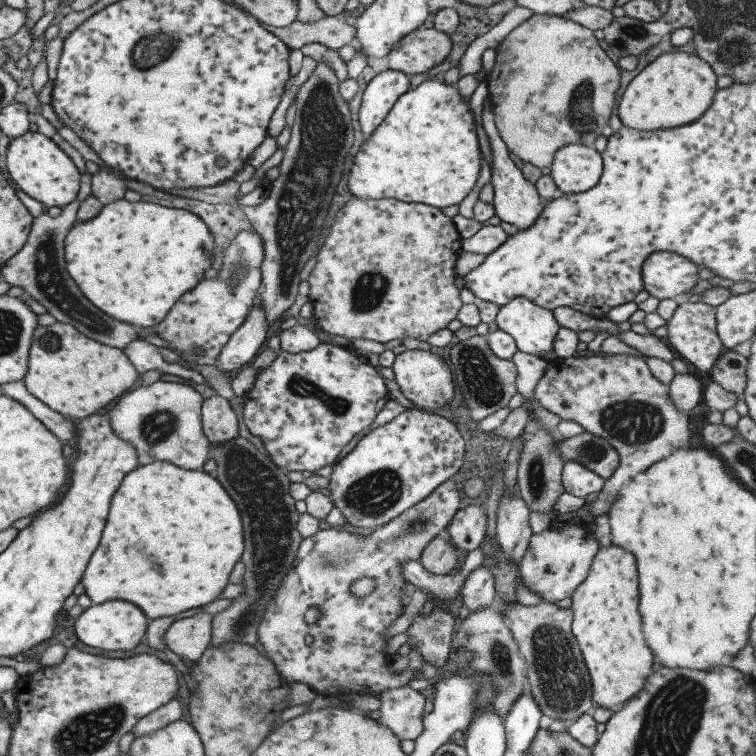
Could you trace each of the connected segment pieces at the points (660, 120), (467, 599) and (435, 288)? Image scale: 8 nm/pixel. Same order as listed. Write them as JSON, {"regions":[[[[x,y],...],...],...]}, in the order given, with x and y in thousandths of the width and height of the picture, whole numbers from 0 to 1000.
{"regions":[[[[905,69],[876,71],[851,89],[821,122],[816,153],[824,167],[851,173],[882,172],[919,161],[940,140],[947,98],[921,74]]],[[[638,749],[626,754],[626,759],[618,762],[615,772],[610,776],[608,787],[611,802],[620,811],[655,799],[649,757]]],[[[463,261],[443,283],[429,320],[414,339],[417,351],[403,369],[417,433],[459,450],[480,447],[508,455],[536,447],[562,452],[575,439],[591,435],[611,403],[607,384],[599,376],[608,316],[597,288],[571,272]]]]}

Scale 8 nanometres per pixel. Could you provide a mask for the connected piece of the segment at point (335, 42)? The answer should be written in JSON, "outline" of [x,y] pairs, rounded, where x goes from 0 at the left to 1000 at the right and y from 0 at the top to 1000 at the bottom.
{"outline":[[[431,21],[414,29],[401,32],[392,25],[380,32],[380,37],[358,40],[384,66],[397,65],[403,58],[423,57],[433,63],[446,66],[456,58],[467,60],[470,37],[462,34],[450,21]]]}

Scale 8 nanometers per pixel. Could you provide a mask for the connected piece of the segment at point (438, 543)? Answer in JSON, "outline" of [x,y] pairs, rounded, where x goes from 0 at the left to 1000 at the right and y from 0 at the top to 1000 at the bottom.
{"outline":[[[582,706],[570,714],[560,726],[554,739],[557,749],[573,762],[591,759],[604,743],[602,725],[587,712],[587,706]]]}

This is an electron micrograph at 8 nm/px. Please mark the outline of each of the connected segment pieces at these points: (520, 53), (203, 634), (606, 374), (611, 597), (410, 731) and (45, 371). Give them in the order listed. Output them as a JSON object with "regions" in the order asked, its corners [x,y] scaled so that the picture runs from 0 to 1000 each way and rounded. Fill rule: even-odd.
{"regions":[[[[705,17],[697,26],[676,40],[655,65],[656,74],[653,86],[649,95],[643,101],[642,108],[646,116],[644,127],[648,134],[653,165],[660,177],[660,183],[665,185],[665,190],[671,194],[672,201],[684,206],[690,214],[704,217],[712,224],[716,224],[728,222],[731,204],[743,193],[765,190],[784,194],[787,183],[795,179],[798,169],[804,164],[808,146],[811,146],[813,122],[816,122],[820,108],[817,89],[811,85],[803,75],[803,71],[796,66],[796,57],[787,50],[784,41],[772,34],[766,34],[766,32],[761,32],[761,29],[755,29],[753,25]]],[[[262,811],[230,821],[214,840],[220,858],[237,868],[261,873],[263,865],[278,852],[280,813]]],[[[782,467],[782,471],[776,471],[776,474],[771,468],[762,468],[753,474],[737,472],[733,478],[722,481],[718,497],[713,500],[708,513],[705,513],[702,529],[693,529],[687,538],[676,542],[665,556],[665,561],[655,566],[653,571],[651,569],[651,574],[653,573],[675,583],[684,579],[687,577],[685,570],[700,556],[700,542],[705,544],[702,532],[717,537],[724,545],[739,550],[741,556],[763,558],[771,566],[771,570],[798,579],[798,583],[808,589],[808,593],[816,599],[819,611],[811,627],[803,635],[799,635],[798,646],[790,652],[787,661],[770,668],[786,684],[803,679],[806,669],[819,656],[824,643],[829,642],[829,638],[835,638],[835,632],[840,627],[851,624],[853,619],[858,619],[872,606],[880,606],[890,593],[909,590],[911,585],[910,548],[893,542],[893,537],[888,534],[888,526],[885,526],[885,511],[870,504],[856,488],[853,476],[843,471],[825,467]]],[[[795,722],[784,735],[776,765],[761,778],[754,788],[757,821],[755,839],[763,848],[771,878],[776,884],[782,899],[782,929],[790,937],[810,942],[819,930],[829,929],[840,921],[861,890],[864,868],[856,862],[853,849],[848,847],[848,820],[843,812],[843,759],[840,759],[840,738],[821,728],[819,722]]],[[[542,909],[508,913],[503,917],[499,958],[517,966],[526,979],[548,980],[558,963],[560,931],[557,915]]],[[[74,425],[67,431],[49,431],[38,464],[37,487],[28,503],[36,519],[95,557],[107,556],[157,526],[183,497],[163,464],[110,444],[94,429]]]]}

